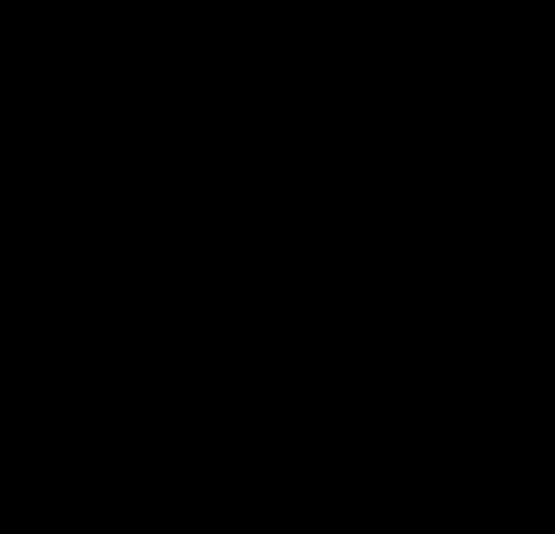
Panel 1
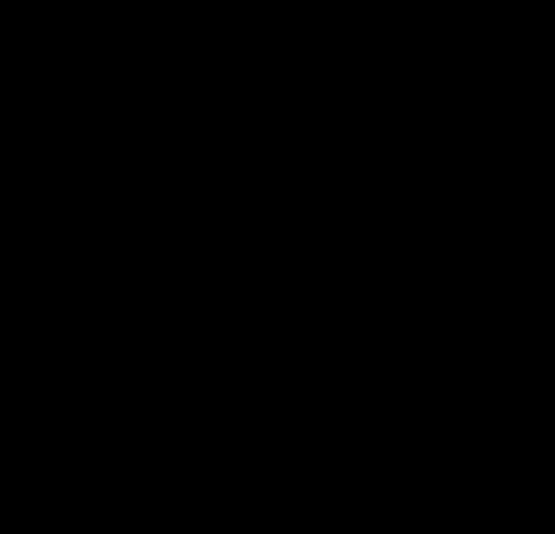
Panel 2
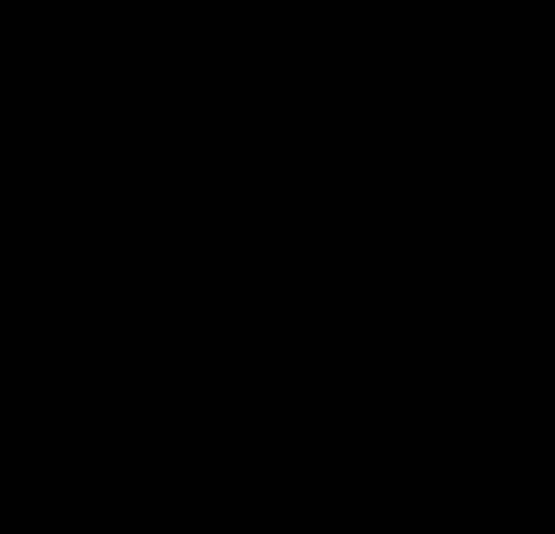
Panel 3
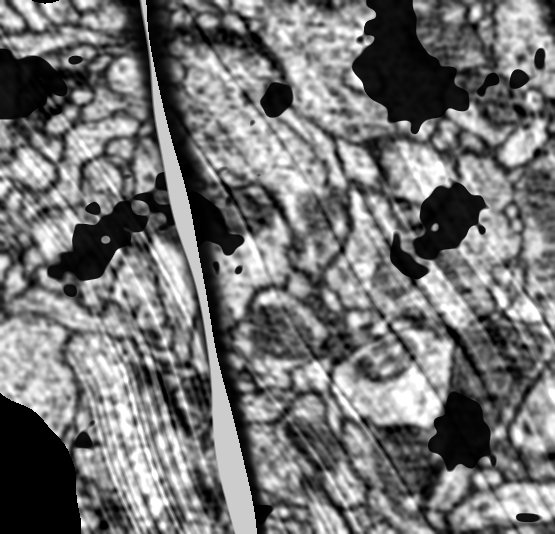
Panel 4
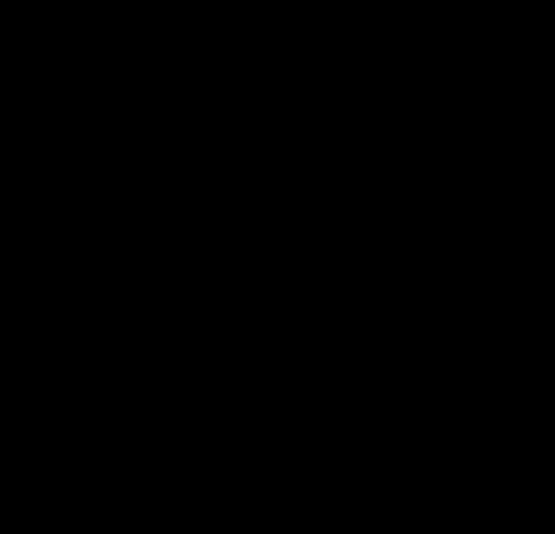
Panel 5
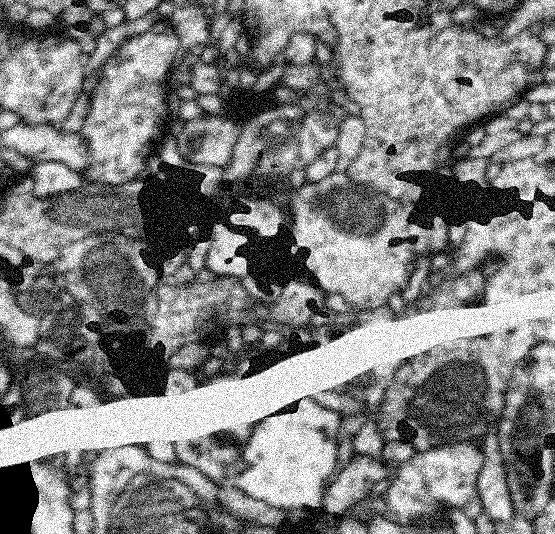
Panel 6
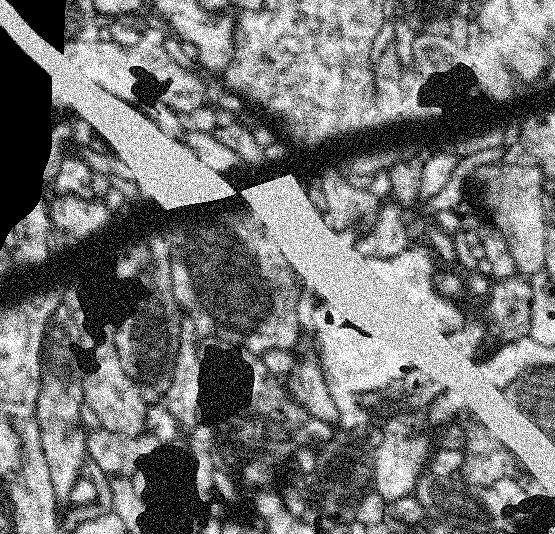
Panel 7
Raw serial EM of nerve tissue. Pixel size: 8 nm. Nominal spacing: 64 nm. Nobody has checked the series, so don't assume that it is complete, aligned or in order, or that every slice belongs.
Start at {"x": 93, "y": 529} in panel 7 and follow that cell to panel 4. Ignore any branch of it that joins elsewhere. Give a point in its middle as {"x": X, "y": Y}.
{"x": 169, "y": 496}

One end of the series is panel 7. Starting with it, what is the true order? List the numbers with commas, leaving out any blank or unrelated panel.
7, 6, 4

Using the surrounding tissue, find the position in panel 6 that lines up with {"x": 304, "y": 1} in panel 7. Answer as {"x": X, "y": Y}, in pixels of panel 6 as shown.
{"x": 430, "y": 62}

